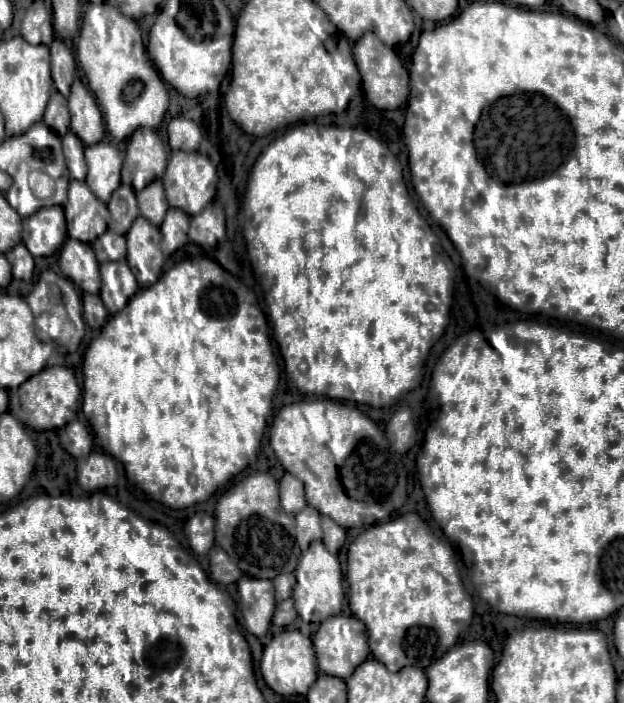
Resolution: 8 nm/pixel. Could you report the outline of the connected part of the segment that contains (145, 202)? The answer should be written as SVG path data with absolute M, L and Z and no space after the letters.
M160 180L150 182L142 192L136 192L136 196L138 196L140 214L148 218L154 226L160 226L168 210L168 200L162 188L162 182Z

